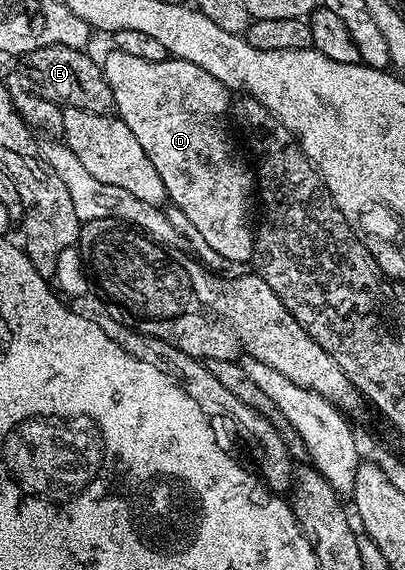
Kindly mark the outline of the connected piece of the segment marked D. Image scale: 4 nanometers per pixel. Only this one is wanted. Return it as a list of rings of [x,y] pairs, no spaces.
[[[110,49],[109,55],[103,58],[103,69],[105,72],[105,79],[111,88],[111,96],[113,97],[113,104],[115,107],[116,117],[127,124],[127,128],[131,128],[131,132],[135,132],[135,140],[139,140],[139,145],[143,147],[143,152],[147,152],[147,160],[151,160],[160,179],[163,181],[166,197],[170,203],[180,208],[181,212],[186,214],[189,221],[195,225],[196,230],[200,232],[202,237],[206,240],[212,249],[221,254],[228,263],[235,264],[235,262],[249,262],[253,256],[254,246],[254,227],[249,226],[249,206],[251,204],[251,194],[255,192],[255,176],[252,169],[246,164],[241,164],[239,154],[235,146],[234,140],[229,137],[229,111],[231,108],[231,96],[226,87],[221,81],[216,80],[209,72],[199,68],[190,61],[179,60],[178,58],[166,58],[163,61],[139,60],[139,56],[127,56],[127,52],[122,50]]]

